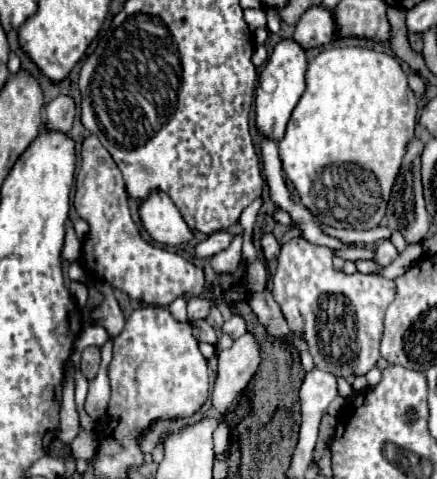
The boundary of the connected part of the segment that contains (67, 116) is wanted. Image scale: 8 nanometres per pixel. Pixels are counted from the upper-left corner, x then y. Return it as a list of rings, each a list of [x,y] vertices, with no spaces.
[[[58,95],[54,101],[50,101],[46,105],[44,111],[44,129],[48,131],[60,131],[60,133],[68,133],[72,127],[72,119],[74,119],[74,101],[66,95]]]

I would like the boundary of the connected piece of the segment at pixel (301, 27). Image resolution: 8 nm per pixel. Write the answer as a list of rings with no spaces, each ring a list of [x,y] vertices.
[[[322,3],[316,7],[310,7],[300,17],[300,23],[296,25],[296,31],[294,31],[294,39],[304,49],[326,45],[326,43],[334,41],[334,37],[336,37],[334,17]]]

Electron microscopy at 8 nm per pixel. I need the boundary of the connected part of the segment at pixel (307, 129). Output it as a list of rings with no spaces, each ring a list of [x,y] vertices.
[[[330,47],[330,49],[324,49],[322,53],[318,53],[310,61],[308,71],[306,71],[306,91],[304,91],[304,95],[300,97],[298,105],[292,111],[292,117],[288,121],[284,139],[278,143],[284,173],[294,183],[294,187],[300,195],[300,203],[304,207],[308,207],[324,225],[330,225],[330,227],[336,227],[336,229],[374,229],[374,227],[378,227],[384,219],[386,205],[388,205],[388,199],[390,199],[390,191],[392,191],[392,185],[396,181],[402,157],[406,153],[406,145],[414,137],[416,113],[418,113],[416,95],[408,87],[408,75],[402,71],[400,63],[394,57],[386,55],[384,51],[374,51],[374,49],[368,49],[368,47]]]

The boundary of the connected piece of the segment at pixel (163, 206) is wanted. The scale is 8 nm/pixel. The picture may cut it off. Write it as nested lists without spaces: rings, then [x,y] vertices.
[[[152,191],[150,197],[140,203],[140,219],[152,239],[162,245],[176,247],[194,237],[172,199],[162,191]]]

